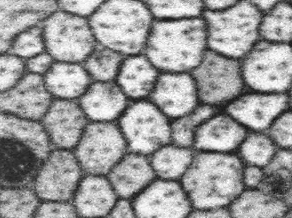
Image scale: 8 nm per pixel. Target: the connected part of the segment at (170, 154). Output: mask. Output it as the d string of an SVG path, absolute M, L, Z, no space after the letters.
M167 145L151 155L151 165L159 179L179 181L191 163L191 157L193 157L191 149L179 149L179 147Z

